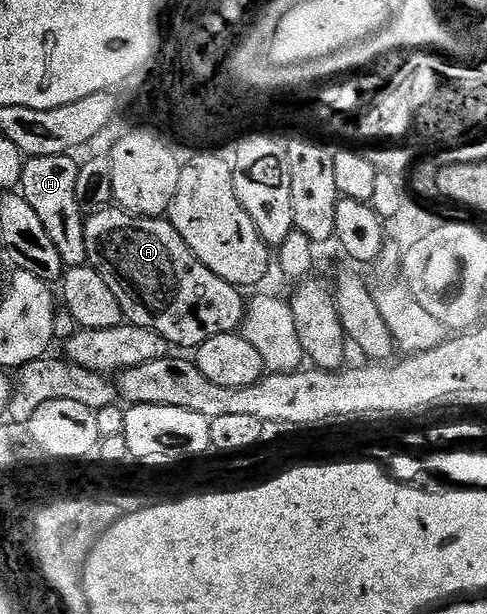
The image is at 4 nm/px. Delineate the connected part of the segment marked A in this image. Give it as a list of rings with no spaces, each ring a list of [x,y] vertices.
[[[109,205],[101,211],[91,212],[84,220],[86,233],[87,266],[93,267],[102,280],[106,281],[121,306],[123,318],[142,329],[157,331],[173,348],[201,347],[210,337],[230,335],[239,332],[244,325],[246,299],[243,299],[241,288],[230,285],[218,277],[218,273],[210,273],[198,257],[182,239],[182,233],[174,229],[167,217],[151,219],[141,215],[131,215],[121,207]]]

